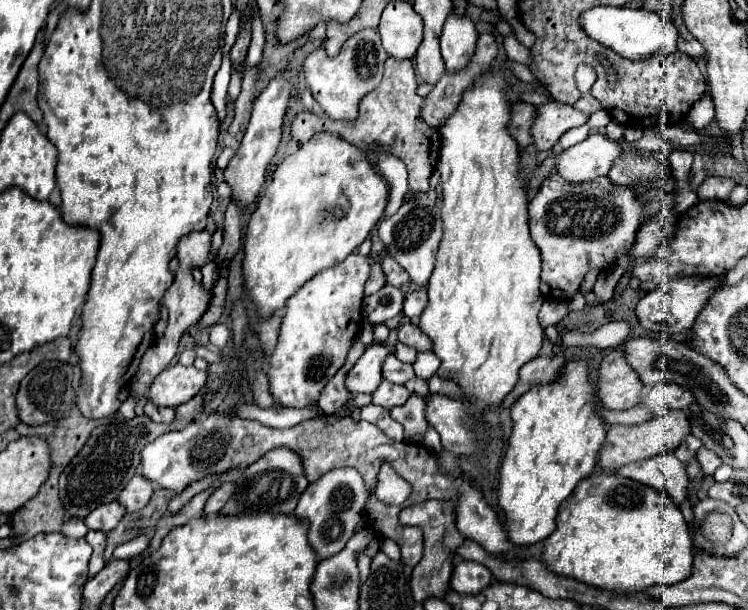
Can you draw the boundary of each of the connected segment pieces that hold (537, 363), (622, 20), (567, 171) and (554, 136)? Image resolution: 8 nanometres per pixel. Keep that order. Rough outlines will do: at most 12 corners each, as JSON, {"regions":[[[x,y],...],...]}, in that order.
{"regions":[[[555,326],[544,329],[554,357],[536,357],[520,371],[520,381],[504,399],[506,409],[536,385],[558,379],[565,357]],[[636,7],[580,13],[590,37],[626,59],[674,53],[678,31]],[[590,135],[556,155],[556,173],[584,183],[608,173],[622,145]],[[548,101],[536,107],[534,147],[548,151],[564,131],[588,115],[572,105]]]}

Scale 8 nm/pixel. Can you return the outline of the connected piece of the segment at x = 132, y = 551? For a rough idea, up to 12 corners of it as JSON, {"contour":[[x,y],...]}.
{"contour":[[141,535],[118,546],[113,556],[129,559],[141,554],[149,538]]}

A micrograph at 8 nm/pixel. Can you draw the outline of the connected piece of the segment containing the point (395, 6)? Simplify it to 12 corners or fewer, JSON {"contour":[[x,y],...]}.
{"contour":[[392,1],[378,25],[394,59],[414,59],[422,19],[410,3]]}

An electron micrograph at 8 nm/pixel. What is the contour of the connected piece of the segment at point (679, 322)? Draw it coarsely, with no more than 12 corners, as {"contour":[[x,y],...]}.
{"contour":[[726,275],[662,283],[636,305],[652,333],[692,327]]}

